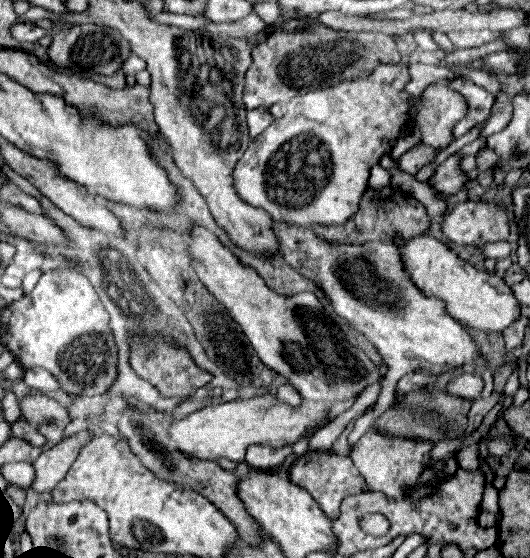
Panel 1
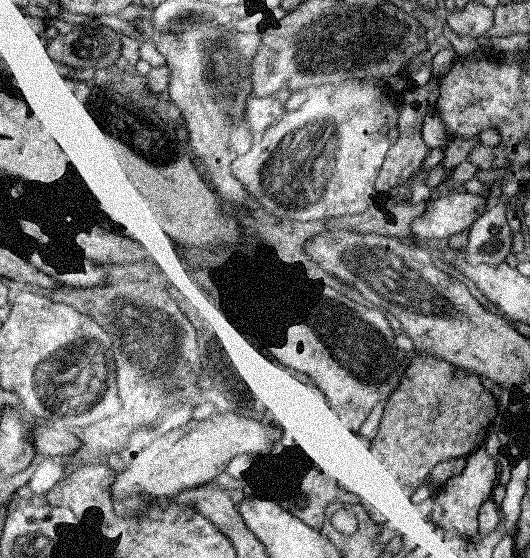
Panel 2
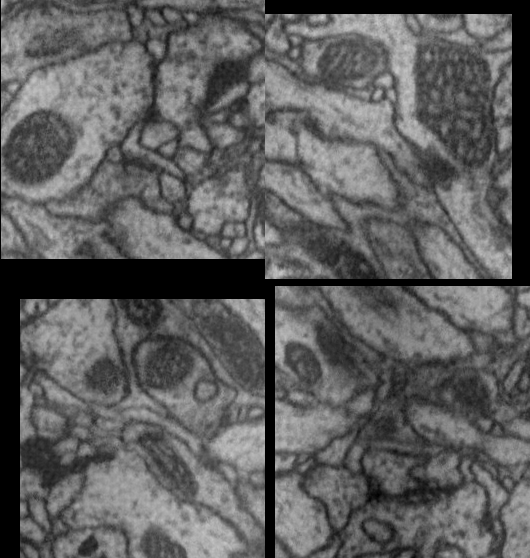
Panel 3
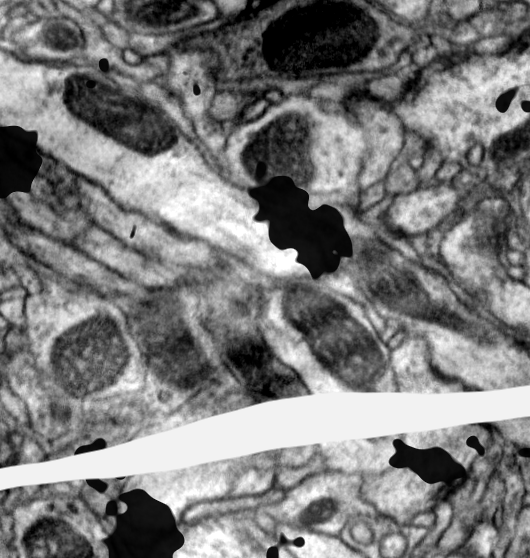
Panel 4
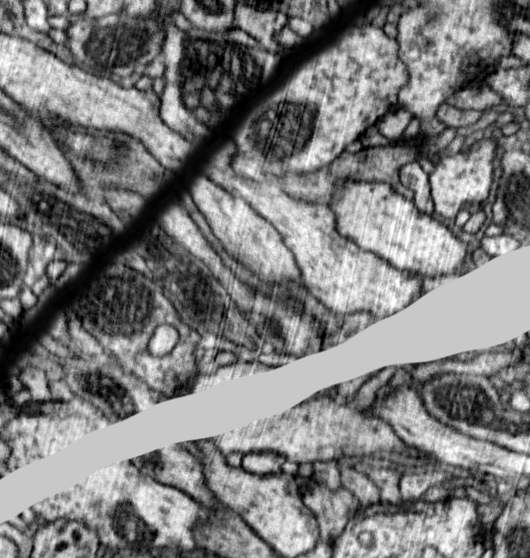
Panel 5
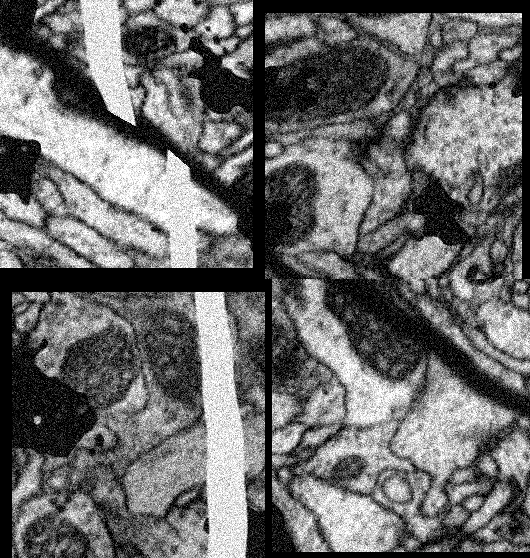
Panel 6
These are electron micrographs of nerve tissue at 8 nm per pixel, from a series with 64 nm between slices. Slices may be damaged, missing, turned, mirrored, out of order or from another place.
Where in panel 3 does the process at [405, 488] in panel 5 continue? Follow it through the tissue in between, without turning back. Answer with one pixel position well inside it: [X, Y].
[444, 469]

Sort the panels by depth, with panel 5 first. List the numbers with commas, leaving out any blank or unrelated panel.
5, 3, 1, 2, 6, 4

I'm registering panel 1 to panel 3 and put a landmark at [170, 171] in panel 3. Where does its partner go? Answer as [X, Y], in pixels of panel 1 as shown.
[434, 191]

